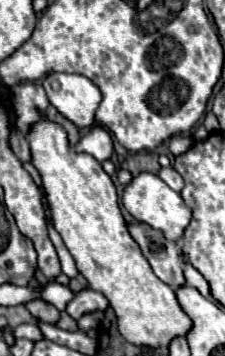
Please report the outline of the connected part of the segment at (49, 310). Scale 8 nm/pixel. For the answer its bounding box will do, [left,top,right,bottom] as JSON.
[26,301,60,325]

